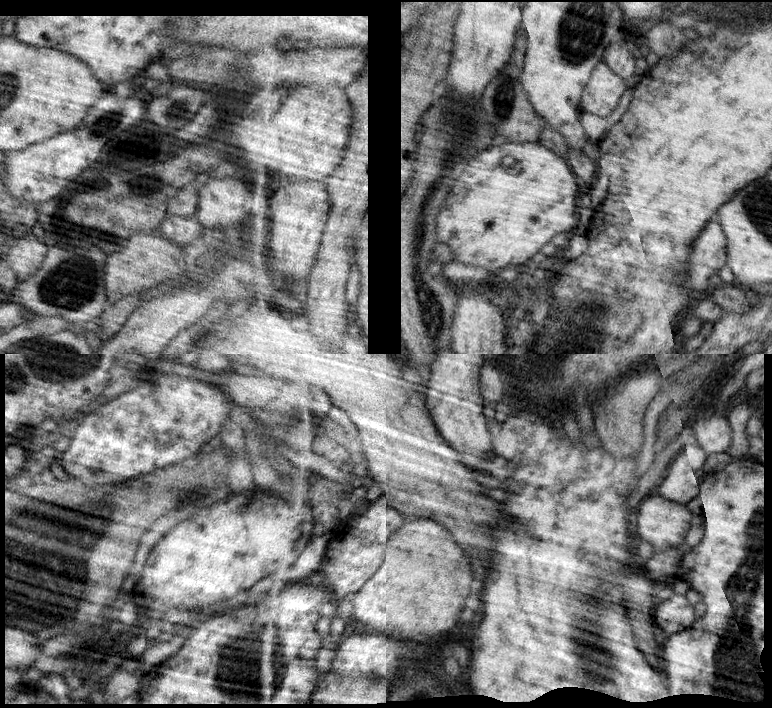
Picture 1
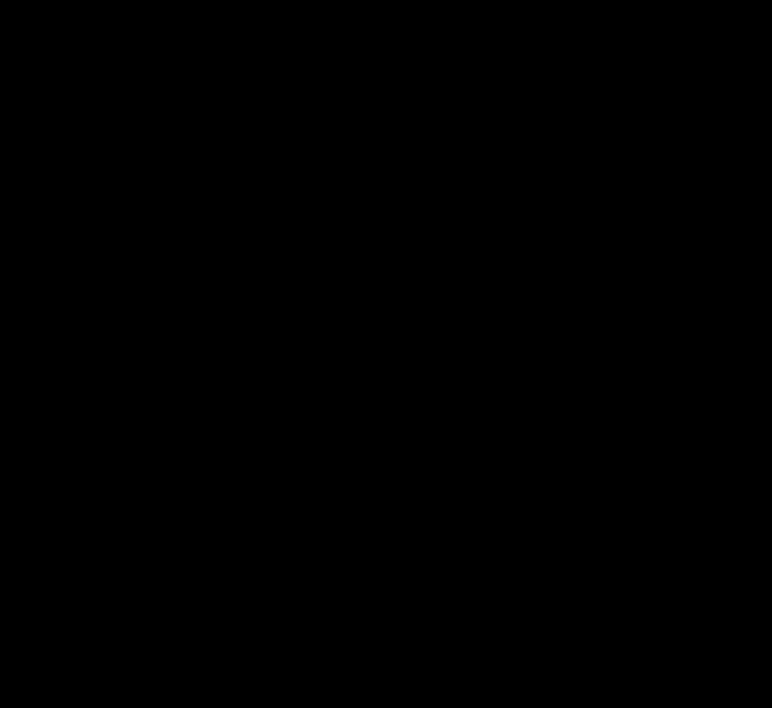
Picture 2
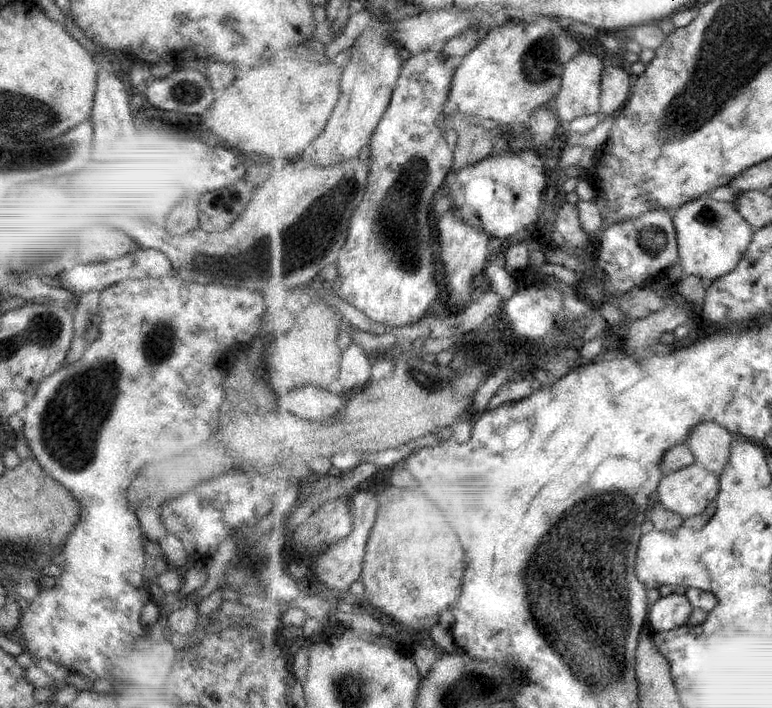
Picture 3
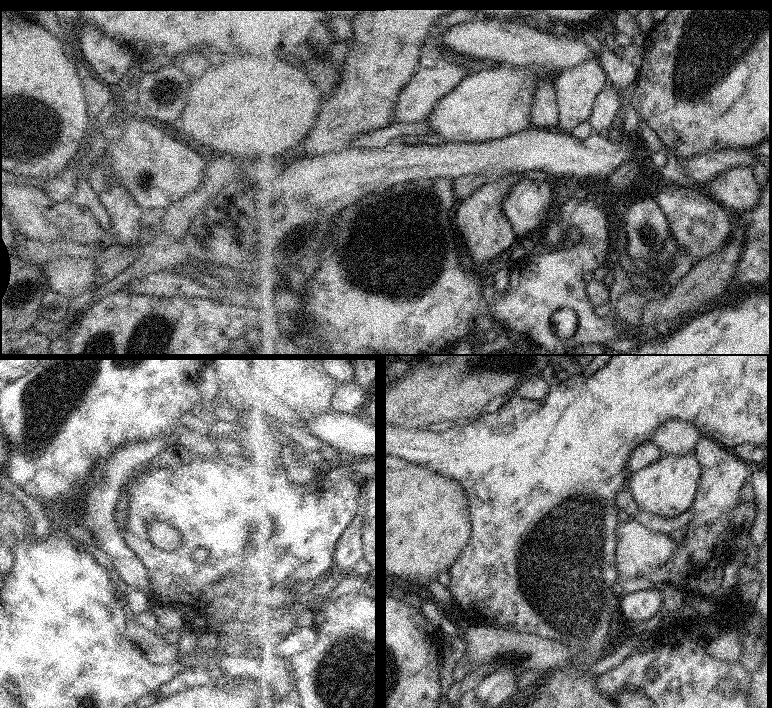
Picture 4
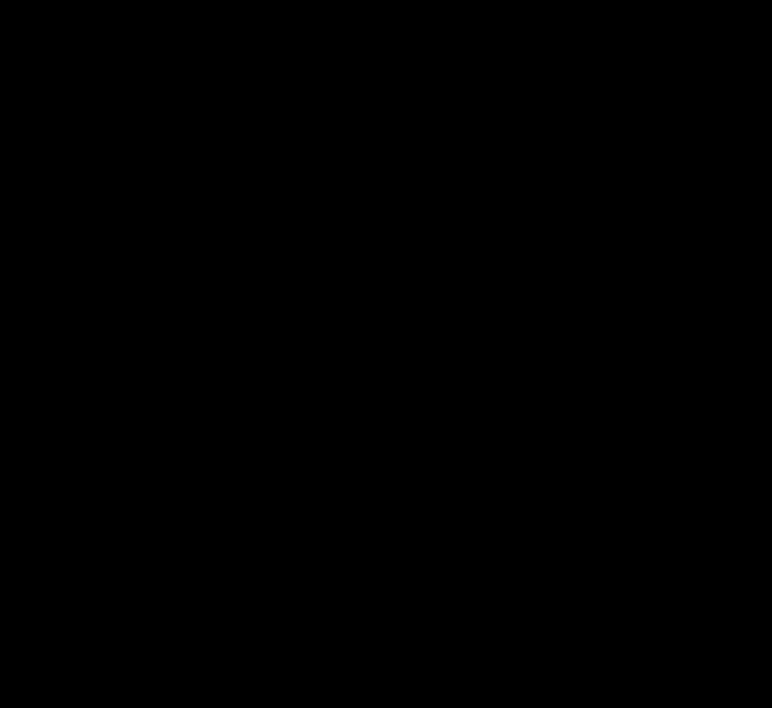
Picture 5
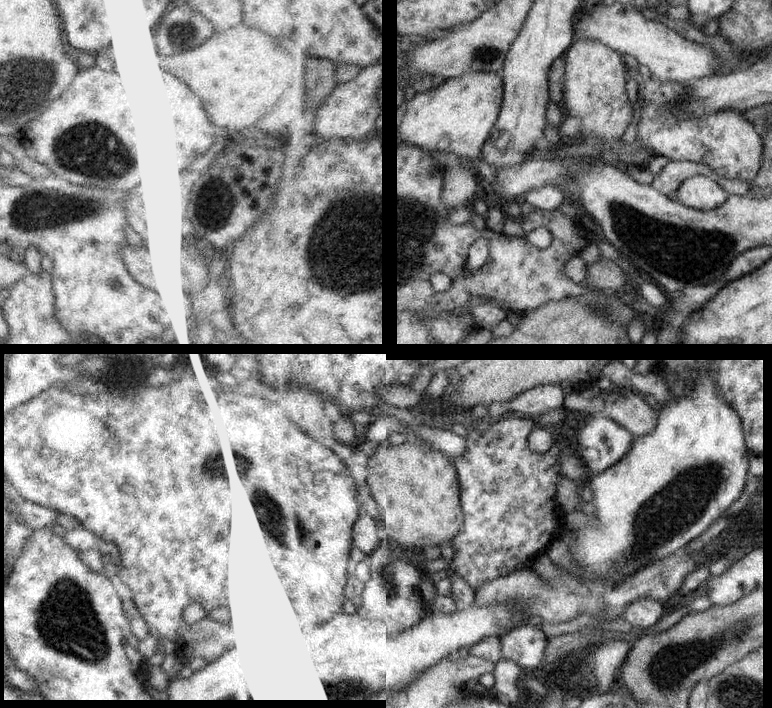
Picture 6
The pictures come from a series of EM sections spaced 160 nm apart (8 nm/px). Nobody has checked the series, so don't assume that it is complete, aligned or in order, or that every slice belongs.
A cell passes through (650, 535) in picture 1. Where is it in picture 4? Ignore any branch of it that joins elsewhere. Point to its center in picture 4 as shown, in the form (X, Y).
(669, 487)

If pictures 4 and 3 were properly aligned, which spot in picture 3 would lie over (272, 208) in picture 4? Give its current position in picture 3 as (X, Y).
(281, 204)

